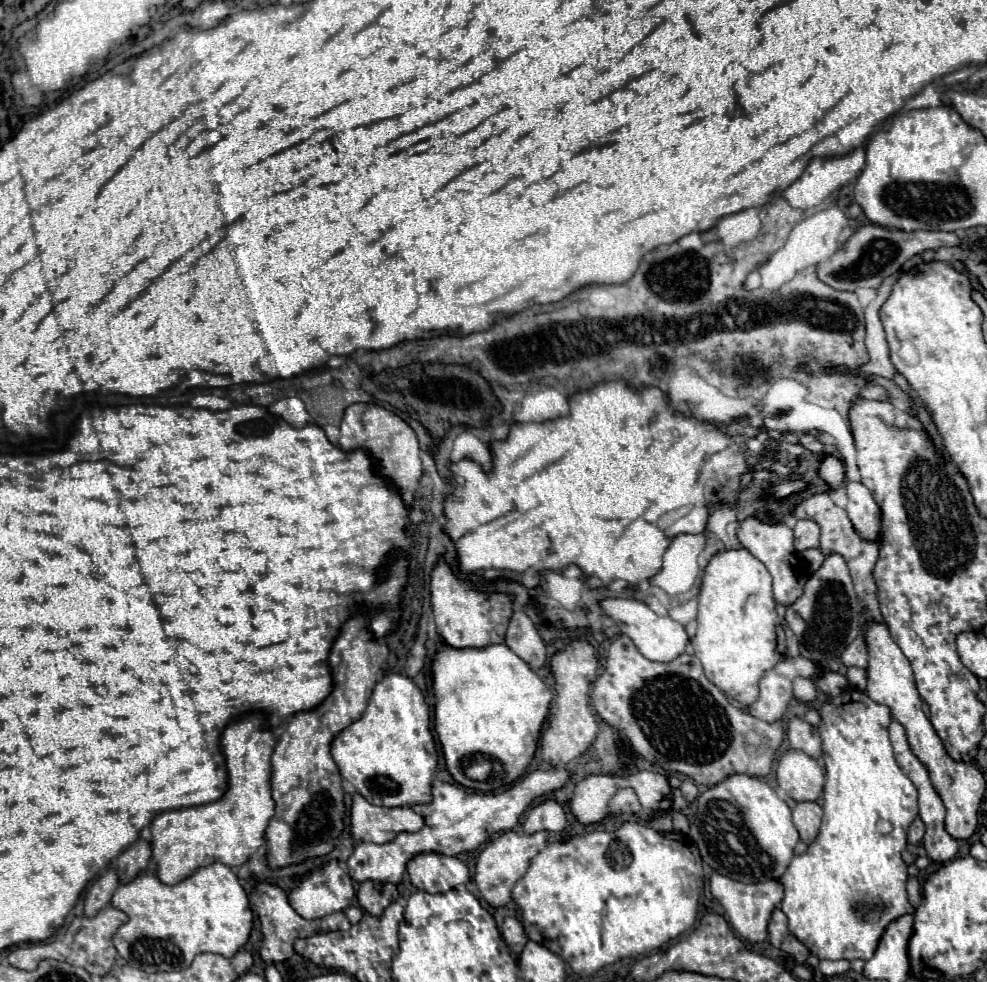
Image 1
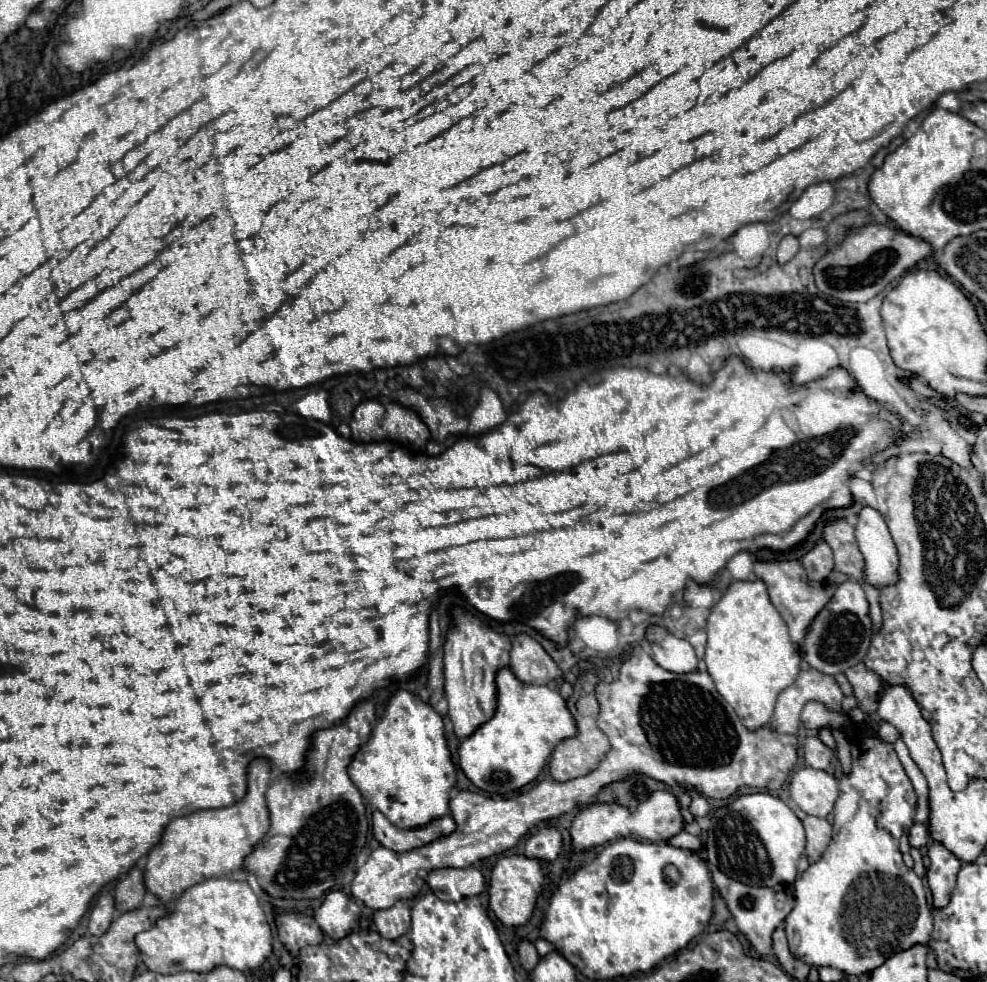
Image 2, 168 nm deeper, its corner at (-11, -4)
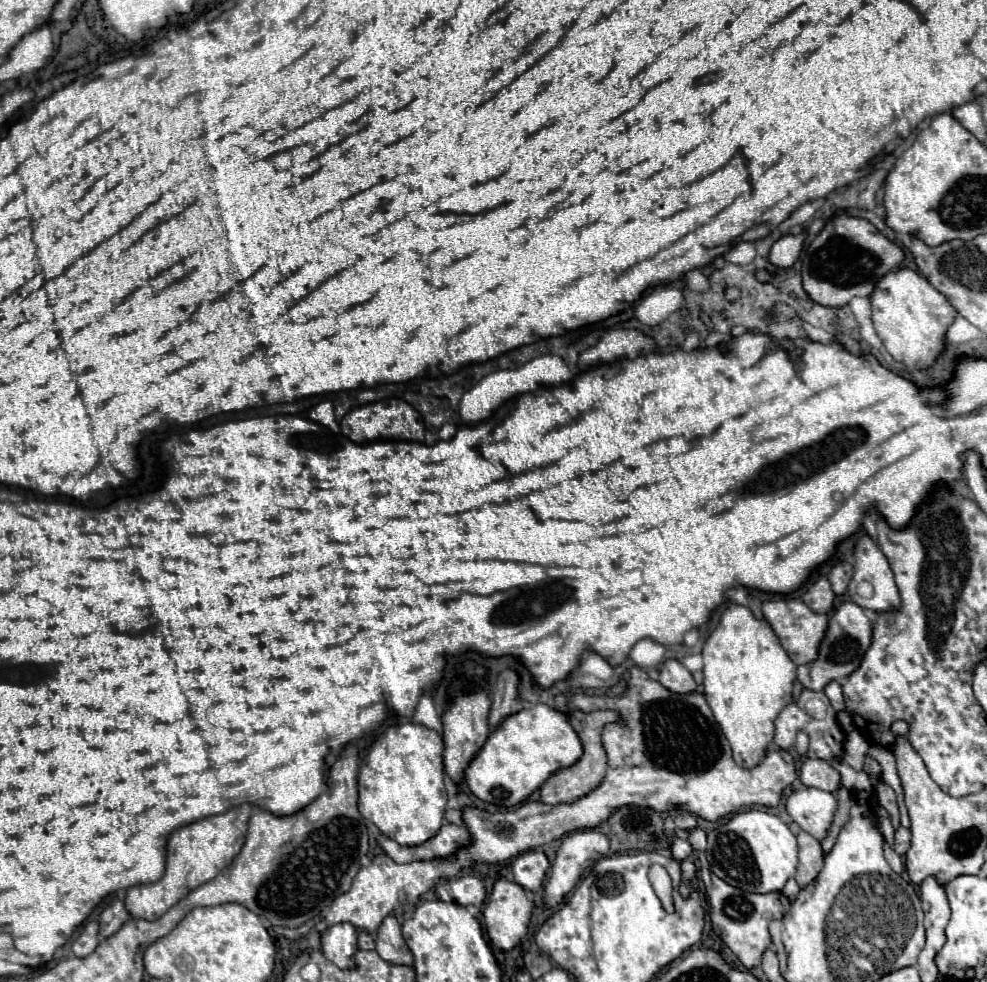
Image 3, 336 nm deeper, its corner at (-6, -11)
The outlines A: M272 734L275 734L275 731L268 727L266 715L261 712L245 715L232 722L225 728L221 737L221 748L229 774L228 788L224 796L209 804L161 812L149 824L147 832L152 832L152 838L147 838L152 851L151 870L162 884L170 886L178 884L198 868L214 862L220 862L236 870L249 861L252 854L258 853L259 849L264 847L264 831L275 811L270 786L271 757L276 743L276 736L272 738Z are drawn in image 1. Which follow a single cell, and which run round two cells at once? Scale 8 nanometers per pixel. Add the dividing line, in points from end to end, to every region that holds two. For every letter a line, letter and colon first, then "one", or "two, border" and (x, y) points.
A: one

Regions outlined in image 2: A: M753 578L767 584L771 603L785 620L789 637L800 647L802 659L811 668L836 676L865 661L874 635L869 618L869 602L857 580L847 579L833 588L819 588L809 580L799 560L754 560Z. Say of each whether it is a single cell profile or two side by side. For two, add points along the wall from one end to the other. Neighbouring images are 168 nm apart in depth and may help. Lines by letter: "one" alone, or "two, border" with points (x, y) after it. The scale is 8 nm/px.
A: two, border (835, 590), (806, 628), (799, 646)

